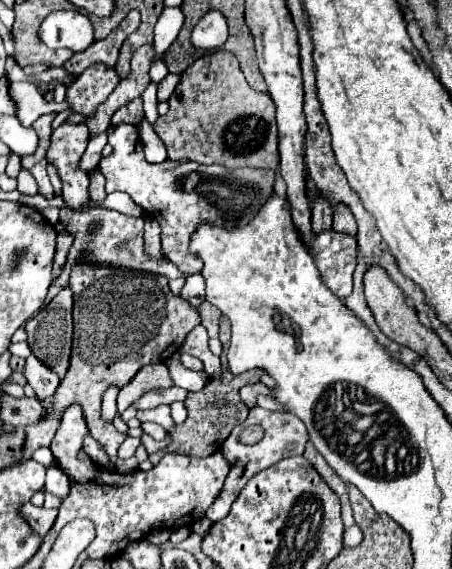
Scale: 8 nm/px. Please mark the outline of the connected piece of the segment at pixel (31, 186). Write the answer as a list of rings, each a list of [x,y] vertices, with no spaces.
[[[20,169],[20,177],[18,177],[18,191],[26,193],[26,195],[34,195],[38,193],[38,185],[36,179],[32,177],[32,173],[28,169]]]

